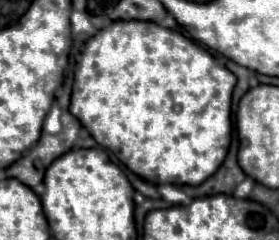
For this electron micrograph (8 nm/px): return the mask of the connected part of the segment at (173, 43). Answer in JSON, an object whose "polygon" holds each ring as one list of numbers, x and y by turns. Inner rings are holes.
{"polygon":[[114,21,112,25,100,29,94,37,90,37,86,41,82,63,74,75,70,113,88,129,88,133,96,139,98,145,112,151,120,159,120,163,124,163,132,173,136,173,144,181,154,183,154,185,164,185,164,183,178,185,178,181,182,185,200,185,210,175,216,173,216,169,222,165,222,161,228,153,228,147,232,141,232,109,230,107,232,107,234,85,236,85,236,75,230,73,226,67,220,67,204,47,200,47,192,39,184,37,182,33,160,27,160,25,150,23,150,21]]}

